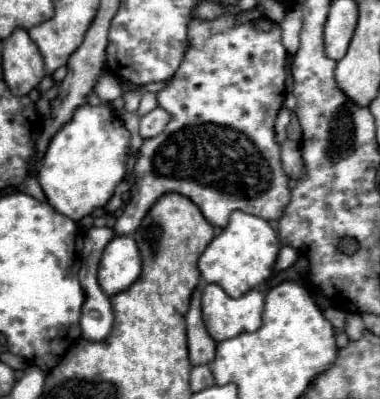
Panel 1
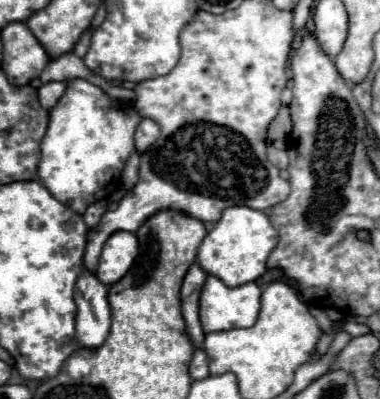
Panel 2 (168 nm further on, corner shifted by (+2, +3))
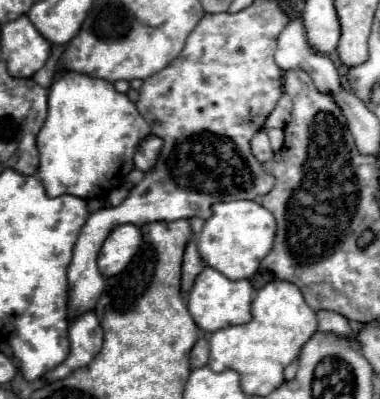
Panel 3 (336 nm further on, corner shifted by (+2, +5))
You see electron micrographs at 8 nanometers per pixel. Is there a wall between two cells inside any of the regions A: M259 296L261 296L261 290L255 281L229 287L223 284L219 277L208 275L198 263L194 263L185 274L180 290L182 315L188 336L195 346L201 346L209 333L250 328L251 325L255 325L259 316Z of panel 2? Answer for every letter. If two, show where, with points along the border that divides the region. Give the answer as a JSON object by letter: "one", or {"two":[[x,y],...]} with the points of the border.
{"A":{"two":[[208,275],[203,280],[198,299],[198,318],[205,335]]}}

